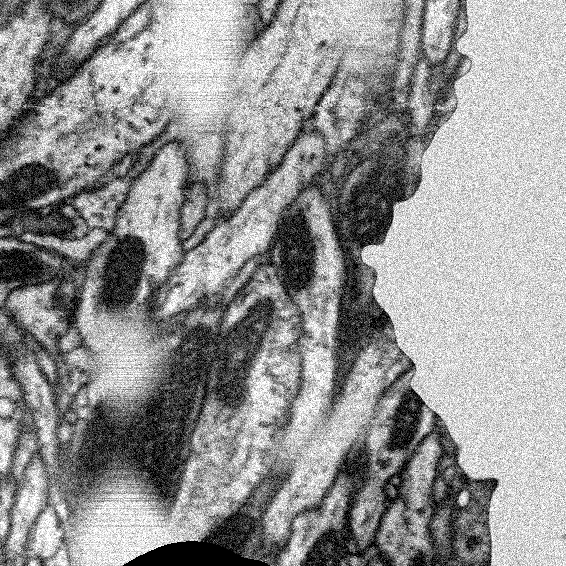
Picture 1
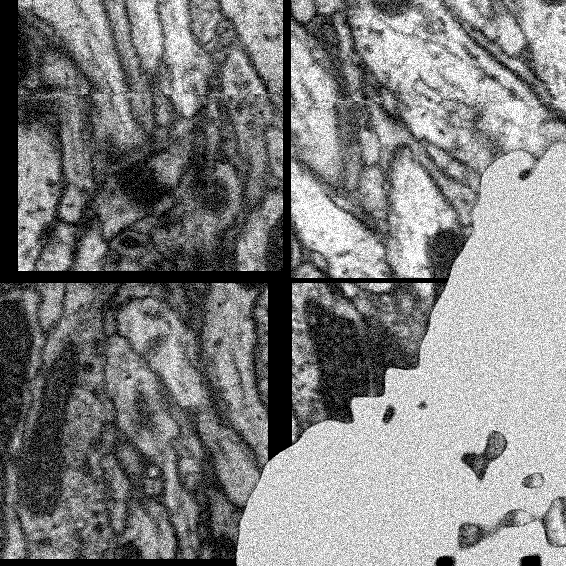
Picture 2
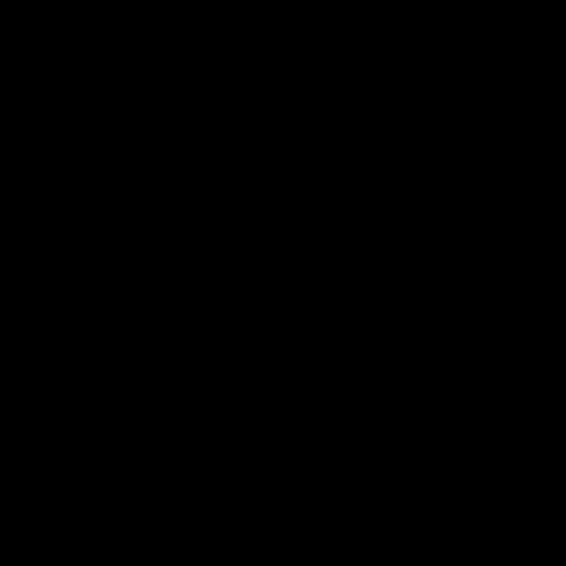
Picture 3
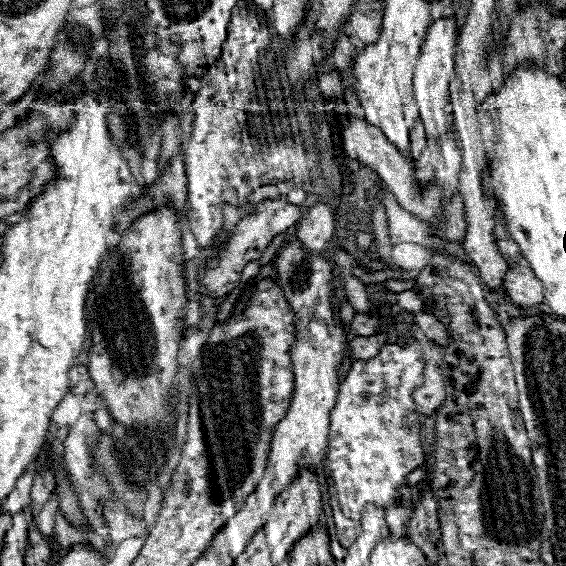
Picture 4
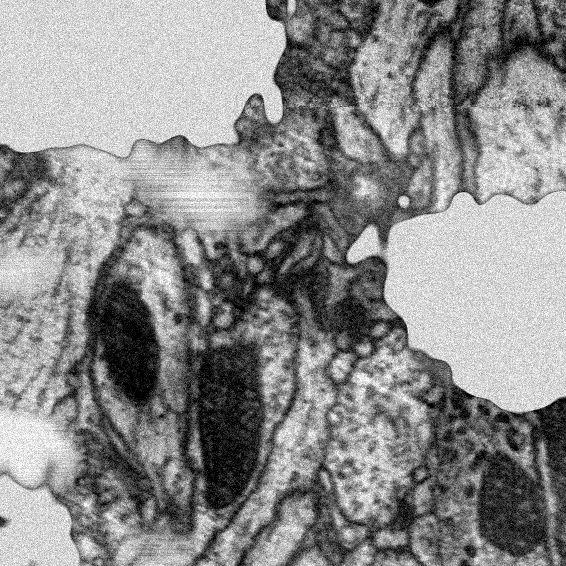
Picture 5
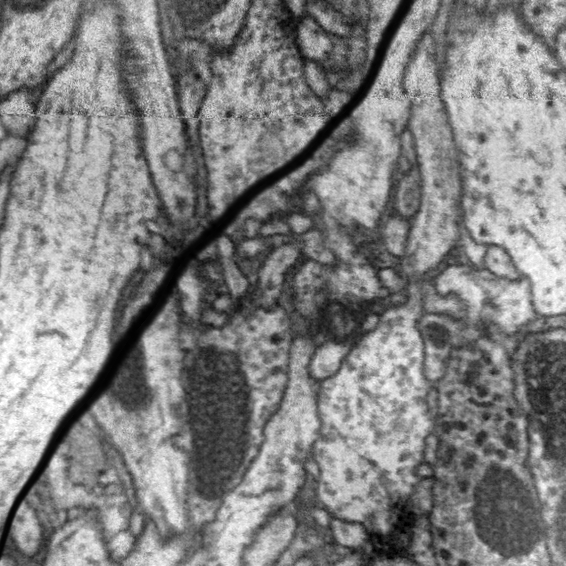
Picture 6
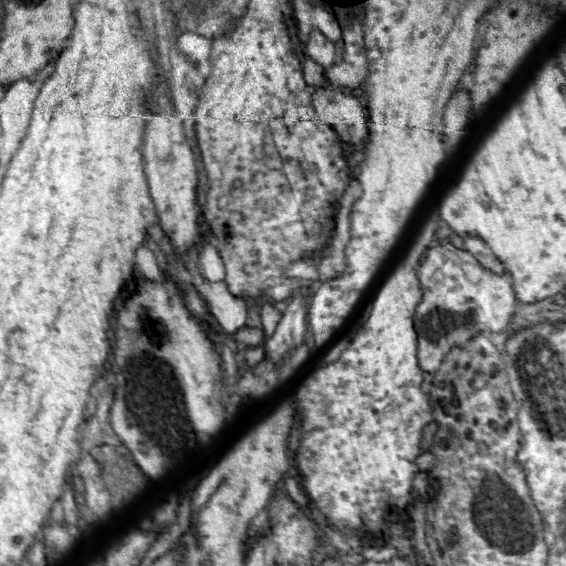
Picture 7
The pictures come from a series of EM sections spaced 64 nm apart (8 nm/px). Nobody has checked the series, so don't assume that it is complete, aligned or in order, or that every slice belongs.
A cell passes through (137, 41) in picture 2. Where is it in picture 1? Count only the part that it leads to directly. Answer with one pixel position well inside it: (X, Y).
(441, 12)

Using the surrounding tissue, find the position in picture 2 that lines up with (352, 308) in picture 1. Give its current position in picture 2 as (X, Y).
(197, 300)

